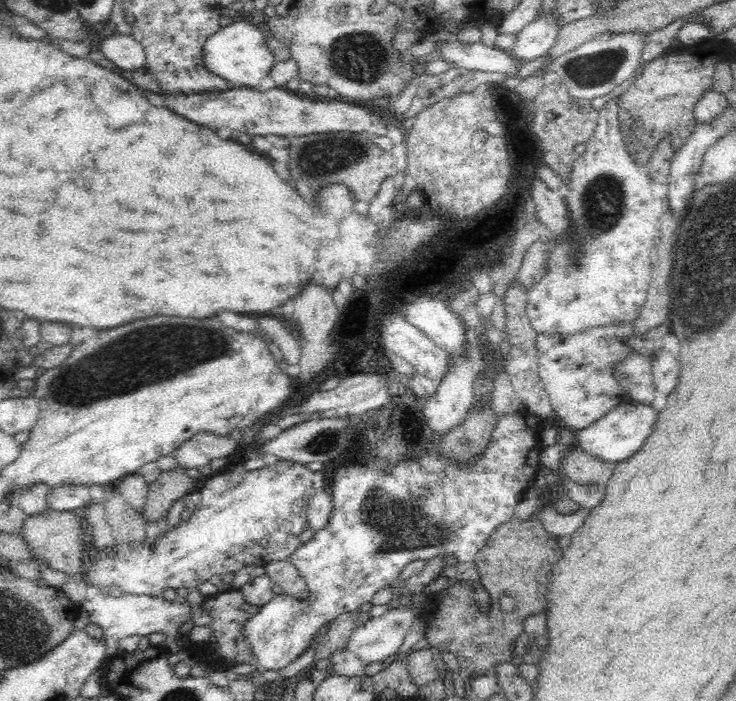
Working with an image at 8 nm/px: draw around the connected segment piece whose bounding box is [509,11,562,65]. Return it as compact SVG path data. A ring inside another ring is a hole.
M556 11L538 17L517 34L515 44L509 53L516 56L524 65L534 58L540 58L556 44L561 28L562 26L558 25Z

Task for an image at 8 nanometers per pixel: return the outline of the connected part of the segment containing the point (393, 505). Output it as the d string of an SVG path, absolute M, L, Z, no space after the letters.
M528 408L520 409L514 414L500 415L497 418L497 423L495 423L494 428L492 429L491 437L486 448L481 452L481 455L477 459L468 461L465 465L464 463L460 463L459 465L458 463L452 463L446 455L440 455L439 448L436 448L438 452L436 452L434 456L422 454L422 456L418 456L416 460L400 460L394 468L391 468L391 471L378 472L378 470L368 466L368 464L358 464L358 462L350 464L350 466L338 468L336 472L334 472L334 476L332 476L332 482L330 482L329 492L333 505L332 514L330 514L330 522L321 529L316 528L314 536L299 547L288 559L306 581L306 600L298 600L297 598L292 598L284 593L274 595L272 600L269 600L266 604L262 605L258 609L258 612L254 613L254 616L248 618L246 622L245 636L248 643L250 643L250 647L252 647L252 651L254 651L254 655L256 655L256 665L259 668L268 670L282 670L282 668L286 668L287 664L292 664L292 662L296 660L296 657L299 657L310 646L314 635L322 628L322 626L324 626L324 624L328 624L328 622L332 623L332 620L335 620L345 612L359 610L360 605L364 604L364 602L369 602L373 598L374 593L378 592L380 588L394 584L394 582L398 580L402 568L412 561L428 561L436 559L437 557L454 556L454 558L458 560L455 564L457 566L457 573L455 576L457 580L478 581L479 574L475 565L478 552L481 552L482 548L486 547L486 541L488 540L490 533L497 526L509 522L515 517L517 504L522 500L523 494L526 492L527 488L534 485L535 477L540 471L540 452L541 449L544 448L544 446L540 444L540 430L546 425L554 424L557 424L557 422L544 422L544 419L542 419L540 415L536 415L536 413L530 411Z

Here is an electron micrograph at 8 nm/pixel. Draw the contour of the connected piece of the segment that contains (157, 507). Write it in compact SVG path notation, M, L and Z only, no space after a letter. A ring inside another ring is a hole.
M164 470L157 480L148 486L148 494L143 506L143 516L148 522L156 522L168 516L170 508L179 499L198 491L201 480L194 480L179 470Z

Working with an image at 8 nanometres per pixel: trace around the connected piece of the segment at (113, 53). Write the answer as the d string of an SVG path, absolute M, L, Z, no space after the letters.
M112 35L100 42L99 52L122 72L145 68L145 51L131 35Z

